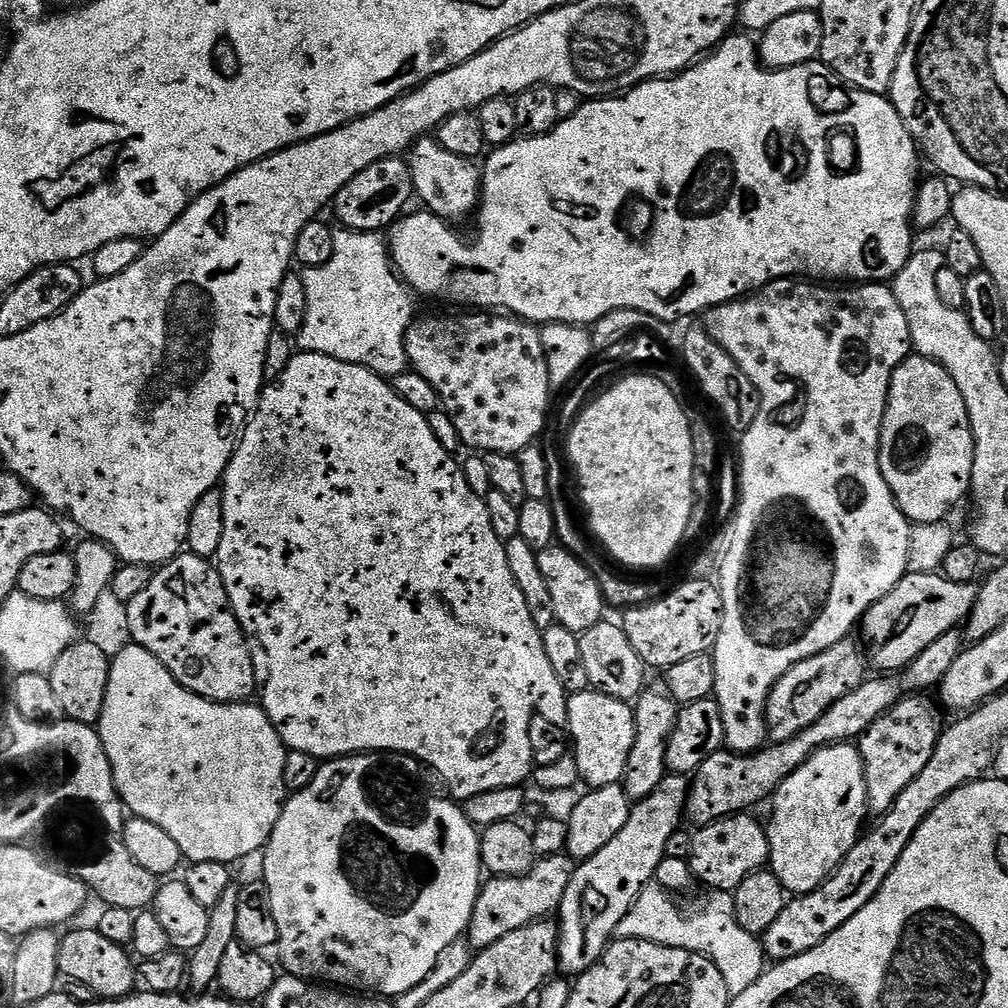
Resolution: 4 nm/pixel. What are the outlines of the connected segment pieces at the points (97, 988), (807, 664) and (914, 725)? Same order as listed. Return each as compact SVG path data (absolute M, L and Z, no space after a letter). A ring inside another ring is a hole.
M92 926L63 933L58 952L61 977L89 987L97 997L105 1000L121 1000L124 996L133 995L138 984L138 968L134 960L132 964L131 959L133 957L125 949L119 948L107 938L102 938L102 934Z
M849 638L839 640L830 650L822 650L814 654L814 658L806 658L798 662L770 690L770 698L766 706L768 715L768 738L772 744L790 742L802 730L814 726L838 698L850 694L866 679L866 656L862 651L861 645L854 642L855 639Z
M924 694L905 695L904 699L898 701L889 712L882 714L878 718L878 722L874 722L874 726L870 726L870 730L866 730L860 735L858 747L864 763L869 805L876 807L877 804L880 810L888 809L898 798L898 794L902 794L902 790L906 790L906 786L910 786L910 782L914 782L914 778L918 778L918 774L922 774L922 770L926 770L930 758L934 758L936 743L940 741L942 723L940 724L939 718L936 717L937 705L935 703L932 705L926 697L927 695Z

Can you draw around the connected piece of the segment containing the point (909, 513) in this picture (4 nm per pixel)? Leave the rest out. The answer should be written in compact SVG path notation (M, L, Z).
M909 355L894 370L880 435L880 469L896 504L913 525L949 519L952 507L969 495L974 446L966 402L941 364Z

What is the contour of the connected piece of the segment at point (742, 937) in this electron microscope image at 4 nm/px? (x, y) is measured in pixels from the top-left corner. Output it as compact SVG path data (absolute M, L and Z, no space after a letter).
M653 882L647 884L634 902L634 906L618 922L616 936L622 940L645 940L671 948L681 948L702 954L722 974L729 997L750 990L754 982L766 971L766 957L761 937L750 934L738 926L738 914L734 910L734 895L730 892L715 890L693 912L687 912L682 905L676 904L677 897L668 889Z

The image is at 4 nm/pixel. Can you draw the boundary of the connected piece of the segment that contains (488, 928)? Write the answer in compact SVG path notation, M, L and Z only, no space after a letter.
M567 854L559 856L541 856L535 866L525 876L492 876L483 881L478 898L474 902L474 914L468 923L466 940L473 949L483 950L494 946L500 938L506 938L514 930L522 930L537 920L548 920L559 913L562 898L566 898L566 886L570 886L570 878L574 878L577 861Z

